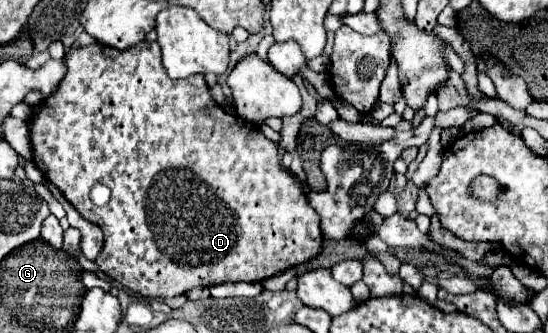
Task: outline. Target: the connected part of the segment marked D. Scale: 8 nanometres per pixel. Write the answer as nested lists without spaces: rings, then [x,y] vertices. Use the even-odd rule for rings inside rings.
[[[141,41],[129,49],[117,51],[109,45],[93,43],[87,47],[67,47],[65,49],[65,65],[67,73],[59,87],[43,99],[39,105],[33,107],[33,113],[27,121],[29,127],[29,139],[33,149],[33,163],[43,173],[43,177],[53,183],[65,199],[91,223],[99,225],[105,235],[105,245],[95,263],[105,271],[109,277],[117,279],[123,287],[131,289],[133,293],[139,293],[143,297],[177,297],[183,295],[195,287],[211,287],[225,281],[263,281],[267,277],[279,275],[289,267],[301,265],[309,261],[311,257],[321,253],[323,247],[323,235],[319,229],[319,215],[309,205],[307,197],[303,195],[301,183],[281,167],[281,155],[273,141],[269,141],[259,127],[251,123],[241,121],[239,117],[227,115],[211,97],[209,87],[205,83],[205,75],[191,75],[181,81],[173,81],[167,77],[163,65],[161,65],[161,53],[157,43]],[[103,183],[111,189],[111,199],[107,205],[97,207],[89,199],[89,191],[93,185]]]

